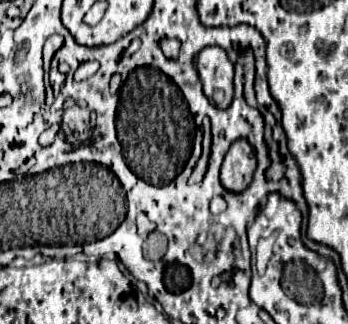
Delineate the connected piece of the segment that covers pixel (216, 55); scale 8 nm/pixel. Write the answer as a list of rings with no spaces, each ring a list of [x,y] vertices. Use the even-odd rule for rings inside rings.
[[[205,47],[197,55],[197,73],[201,77],[203,93],[213,99],[219,95],[221,107],[233,101],[233,63],[221,47]]]

